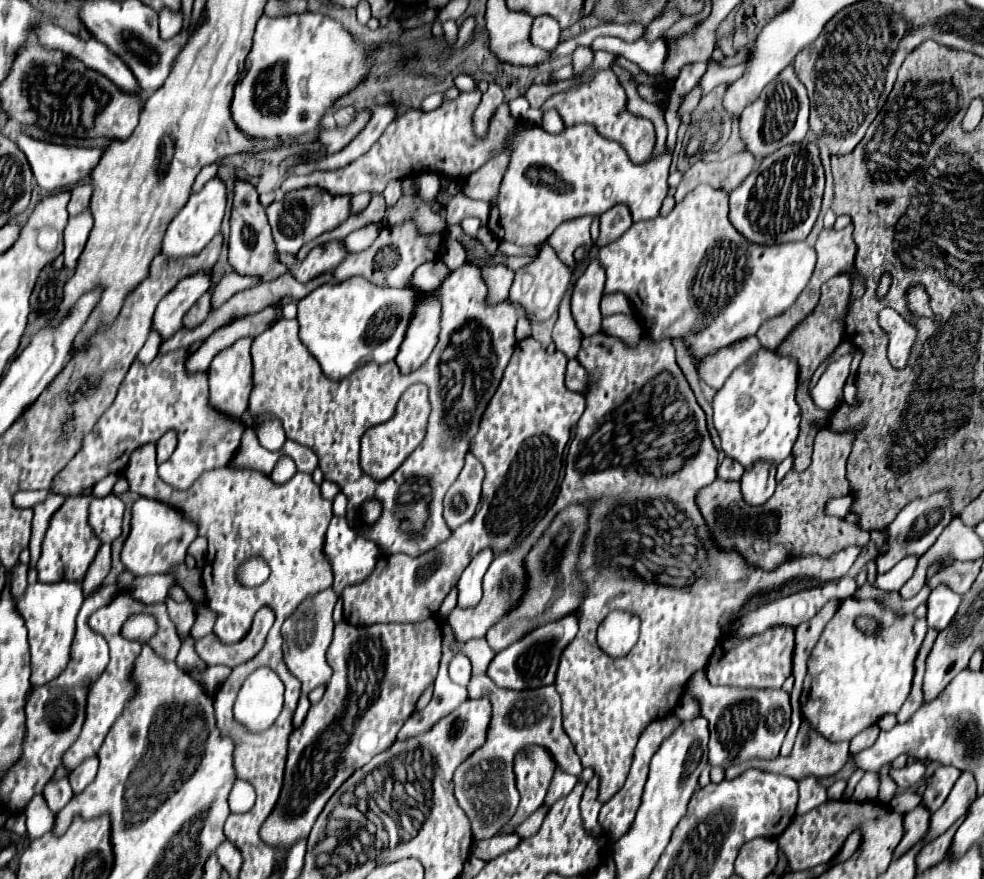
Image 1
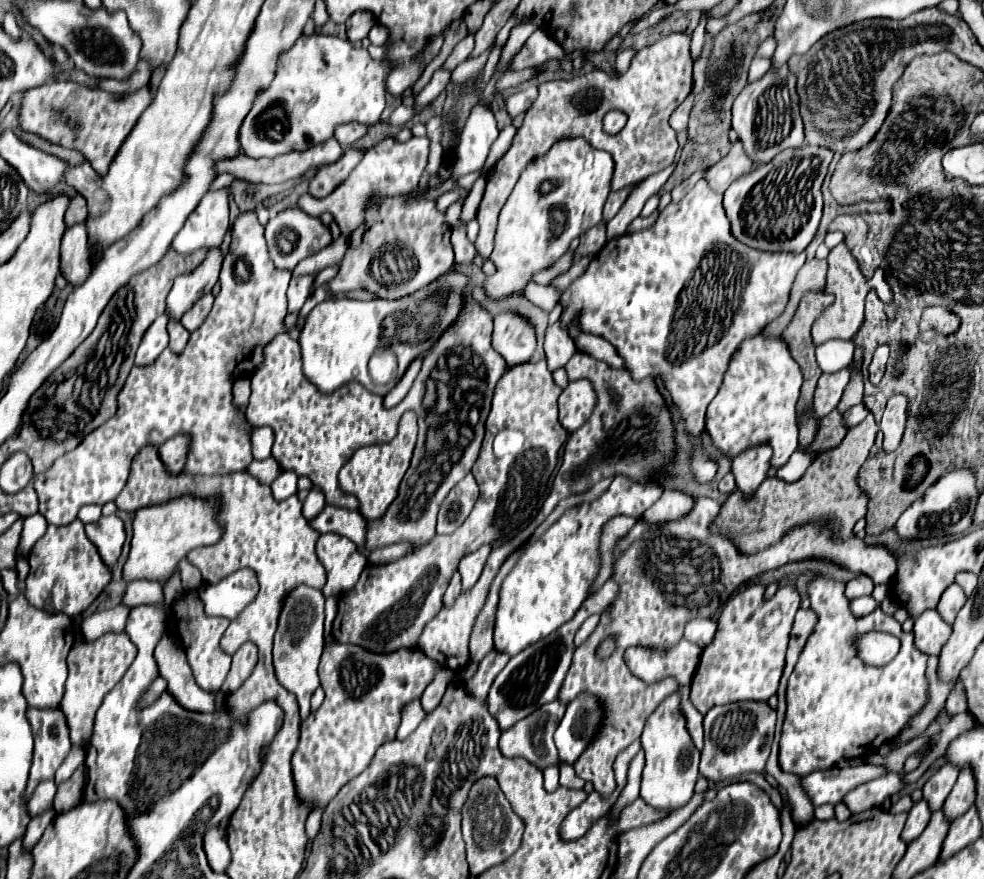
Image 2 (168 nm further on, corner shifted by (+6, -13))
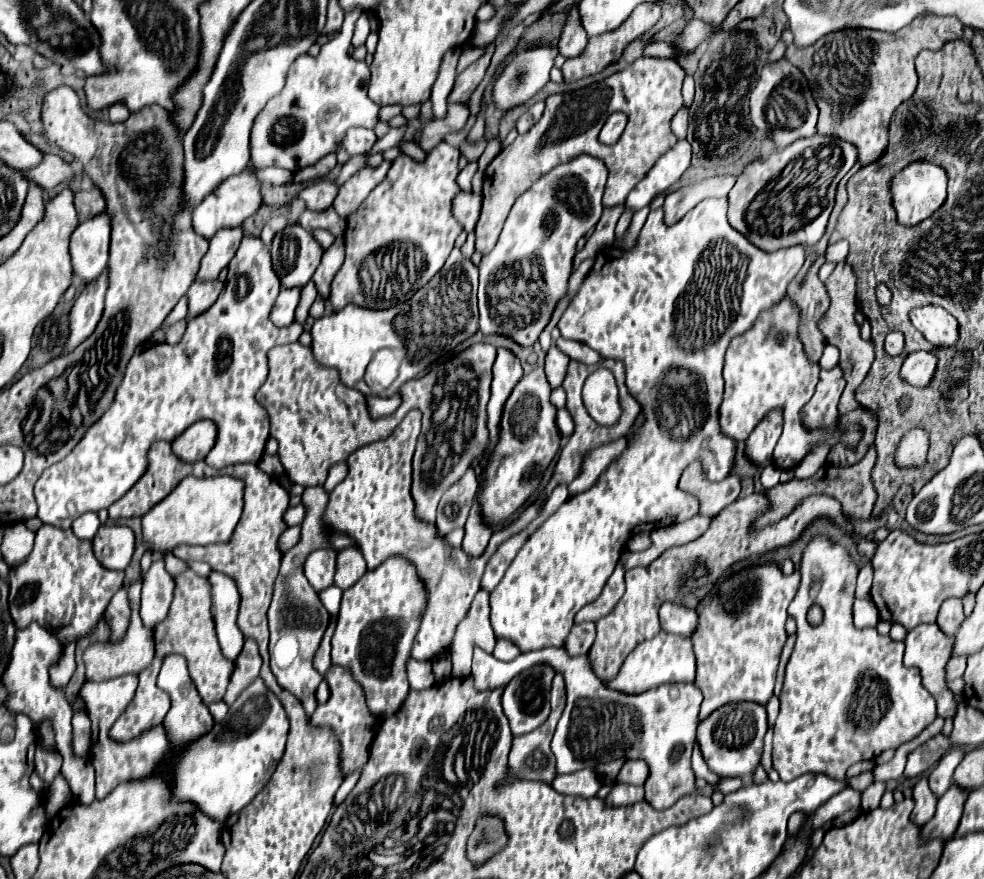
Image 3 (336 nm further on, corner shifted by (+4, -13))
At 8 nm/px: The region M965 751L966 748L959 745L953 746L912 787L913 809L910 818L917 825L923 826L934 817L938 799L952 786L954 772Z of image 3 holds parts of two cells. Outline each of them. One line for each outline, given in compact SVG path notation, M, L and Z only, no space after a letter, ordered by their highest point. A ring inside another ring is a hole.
M959 745L946 751L940 761L928 771L929 787L939 799L952 786L956 767L963 760L966 748Z
M928 774L919 777L912 787L913 809L910 818L917 825L923 826L934 817L938 798L929 787Z

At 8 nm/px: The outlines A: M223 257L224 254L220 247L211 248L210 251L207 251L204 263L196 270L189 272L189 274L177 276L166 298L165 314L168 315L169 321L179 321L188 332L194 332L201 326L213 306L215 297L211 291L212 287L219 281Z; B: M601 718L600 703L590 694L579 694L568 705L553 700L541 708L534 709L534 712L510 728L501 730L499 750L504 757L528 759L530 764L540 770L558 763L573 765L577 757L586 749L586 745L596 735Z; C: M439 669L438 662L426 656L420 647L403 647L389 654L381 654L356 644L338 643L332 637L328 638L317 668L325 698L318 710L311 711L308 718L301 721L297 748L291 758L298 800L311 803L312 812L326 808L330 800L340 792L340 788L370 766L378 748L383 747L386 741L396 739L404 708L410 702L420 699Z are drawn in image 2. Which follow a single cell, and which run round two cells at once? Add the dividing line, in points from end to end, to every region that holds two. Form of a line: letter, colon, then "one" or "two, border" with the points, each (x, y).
A: two, border (210, 293), (202, 295), (178, 320)
B: two, border (567, 705), (553, 733), (553, 742), (558, 753), (559, 762)
C: one

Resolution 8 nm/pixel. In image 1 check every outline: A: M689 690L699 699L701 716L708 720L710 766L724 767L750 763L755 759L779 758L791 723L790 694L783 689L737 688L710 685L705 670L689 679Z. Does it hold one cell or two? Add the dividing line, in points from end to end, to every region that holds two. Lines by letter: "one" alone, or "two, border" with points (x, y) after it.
A: one

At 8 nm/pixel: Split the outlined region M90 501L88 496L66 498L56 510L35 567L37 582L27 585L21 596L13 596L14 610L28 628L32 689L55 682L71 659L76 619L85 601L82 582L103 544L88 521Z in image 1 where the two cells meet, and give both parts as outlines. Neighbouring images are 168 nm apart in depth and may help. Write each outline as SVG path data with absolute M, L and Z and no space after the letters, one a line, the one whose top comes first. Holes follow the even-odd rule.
M88 496L66 498L61 507L52 515L50 526L43 539L40 558L35 567L37 582L45 584L82 583L85 579L88 568L91 567L91 563L103 544L88 521L90 501L91 497Z
M35 582L27 585L21 596L13 596L14 610L28 628L32 689L55 682L68 666L76 633L76 619L83 601L85 599L81 582Z

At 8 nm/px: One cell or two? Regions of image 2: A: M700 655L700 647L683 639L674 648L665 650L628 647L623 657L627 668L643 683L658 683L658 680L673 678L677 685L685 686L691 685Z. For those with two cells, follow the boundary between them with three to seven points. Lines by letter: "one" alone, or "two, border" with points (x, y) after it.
A: one

